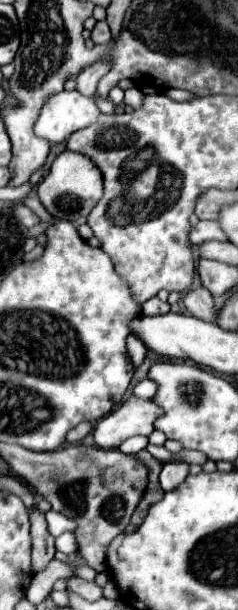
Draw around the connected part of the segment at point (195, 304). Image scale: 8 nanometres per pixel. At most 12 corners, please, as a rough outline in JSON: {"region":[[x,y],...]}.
{"region":[[204,288],[190,290],[184,306],[204,322],[216,322],[218,310]]}

